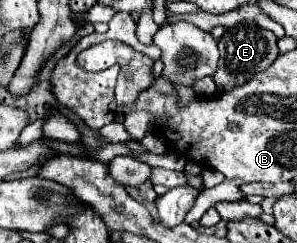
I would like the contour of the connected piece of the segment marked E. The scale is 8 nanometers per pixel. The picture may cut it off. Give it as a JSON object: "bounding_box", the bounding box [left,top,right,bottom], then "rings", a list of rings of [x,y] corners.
{"bounding_box":[214,23,278,91],"rings":[[[236,23],[234,27],[226,29],[226,33],[218,41],[218,51],[220,51],[220,61],[218,61],[218,69],[214,73],[214,83],[216,83],[216,87],[222,87],[224,91],[244,83],[252,75],[264,71],[278,57],[274,33],[260,29],[256,23]]]}

